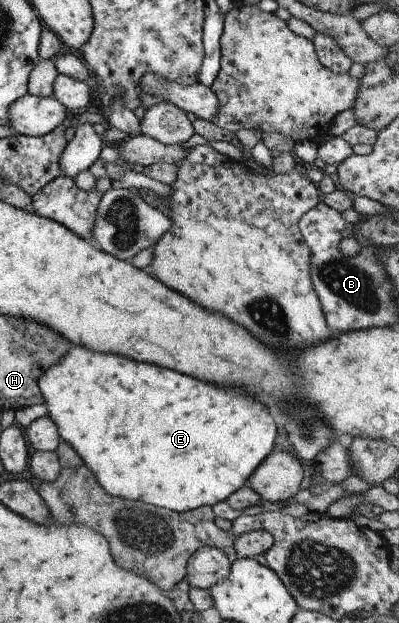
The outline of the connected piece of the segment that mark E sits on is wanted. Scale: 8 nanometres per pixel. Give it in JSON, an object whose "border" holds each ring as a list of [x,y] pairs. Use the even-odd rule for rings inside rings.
{"border":[[[70,346],[68,352],[56,364],[53,364],[40,374],[37,385],[46,404],[47,415],[54,422],[58,436],[66,442],[76,454],[80,457],[82,465],[86,466],[98,486],[108,496],[128,499],[131,501],[142,501],[146,504],[173,510],[183,513],[199,506],[214,506],[217,502],[222,502],[232,494],[234,490],[238,490],[240,486],[244,486],[246,478],[252,471],[271,453],[274,444],[274,436],[276,436],[277,427],[274,425],[272,416],[268,414],[268,409],[264,408],[256,398],[252,398],[250,394],[246,394],[242,388],[222,388],[222,386],[214,386],[207,382],[200,382],[195,378],[166,368],[158,368],[154,364],[144,364],[143,362],[132,362],[129,358],[122,356],[114,356],[114,354],[102,354],[99,352],[90,352],[82,346]]]}

